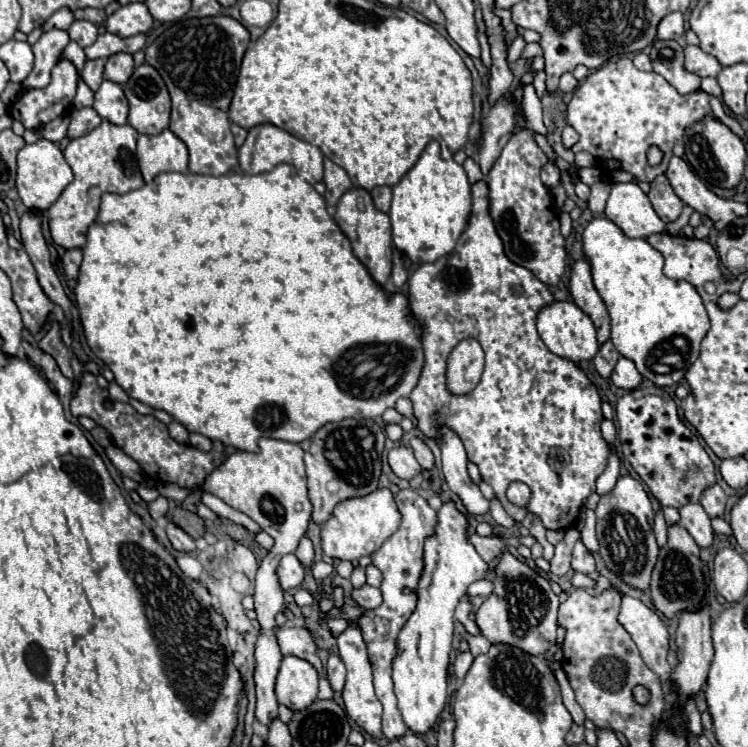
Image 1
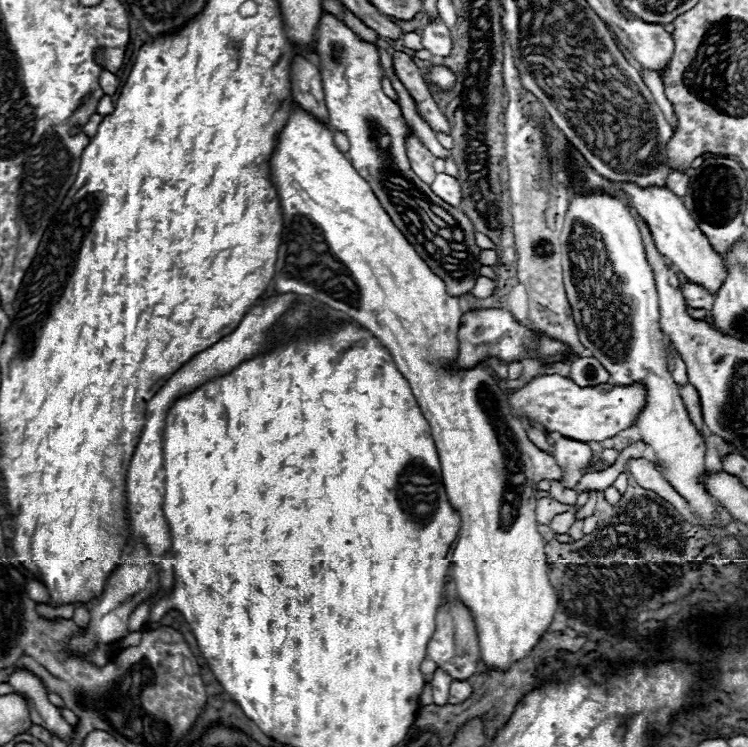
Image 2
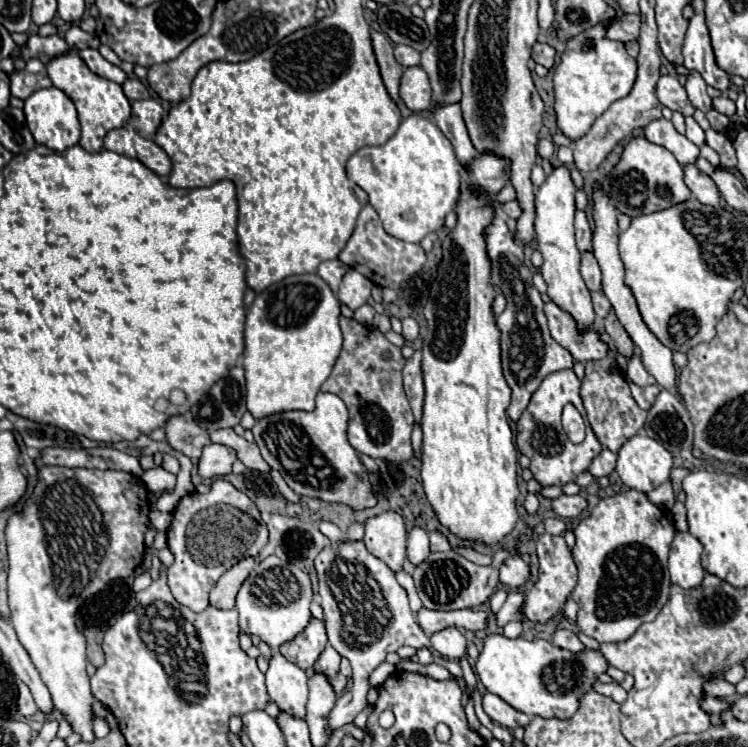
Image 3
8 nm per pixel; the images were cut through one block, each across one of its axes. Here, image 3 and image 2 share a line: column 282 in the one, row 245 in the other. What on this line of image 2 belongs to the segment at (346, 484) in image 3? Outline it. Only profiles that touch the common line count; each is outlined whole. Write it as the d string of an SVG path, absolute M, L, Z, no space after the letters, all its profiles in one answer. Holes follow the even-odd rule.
M322 12L318 28L318 56L330 128L348 136L348 158L352 160L354 168L372 186L376 198L390 214L392 222L416 248L418 256L428 264L428 268L432 268L432 272L436 272L436 276L444 280L448 294L456 298L470 294L476 278L480 276L480 268L484 266L478 260L482 248L476 246L474 224L462 210L452 208L448 202L440 200L430 190L430 186L412 172L406 154L410 126L402 116L400 106L382 92L382 78L386 74L380 64L378 48L360 40L334 14ZM334 44L342 46L338 60L332 58Z

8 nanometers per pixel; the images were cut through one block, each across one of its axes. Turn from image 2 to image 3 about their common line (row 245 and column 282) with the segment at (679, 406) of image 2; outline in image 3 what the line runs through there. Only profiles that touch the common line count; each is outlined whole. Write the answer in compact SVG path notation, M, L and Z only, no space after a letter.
M268 556L250 572L236 596L236 608L240 612L240 630L258 636L270 648L278 650L284 642L292 640L308 626L312 618L310 600L312 586L308 574L296 568L294 564L280 560L278 556Z

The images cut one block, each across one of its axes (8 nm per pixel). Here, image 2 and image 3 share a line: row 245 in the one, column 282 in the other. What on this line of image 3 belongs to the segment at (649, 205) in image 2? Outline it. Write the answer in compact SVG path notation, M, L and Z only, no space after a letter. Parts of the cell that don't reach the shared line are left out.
M272 652L270 666L266 672L268 696L278 704L280 710L304 718L306 702L308 702L308 686L306 672L296 664L288 662L280 652Z

